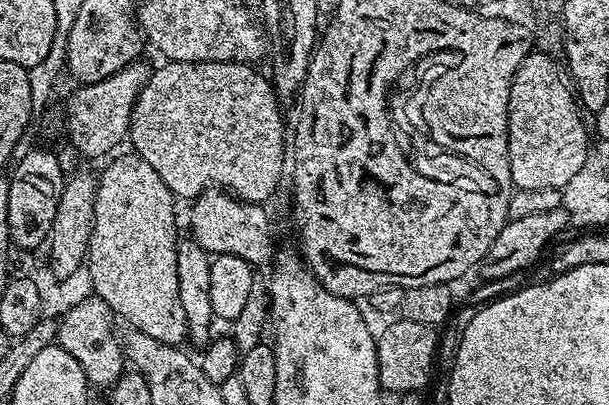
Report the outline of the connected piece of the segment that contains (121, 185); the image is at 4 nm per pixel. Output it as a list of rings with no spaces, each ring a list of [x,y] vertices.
[[[128,155],[129,157],[114,156],[109,166],[97,177],[97,190],[95,191],[95,223],[91,227],[91,239],[89,240],[89,256],[87,258],[87,273],[89,269],[89,281],[93,284],[92,292],[101,298],[103,303],[107,303],[107,307],[111,307],[111,311],[118,318],[121,317],[125,325],[137,327],[143,335],[149,335],[152,339],[157,339],[159,343],[165,345],[180,346],[182,342],[189,336],[189,328],[187,327],[187,315],[183,315],[183,307],[179,300],[179,271],[177,270],[177,246],[179,244],[179,236],[177,237],[177,209],[175,198],[171,190],[167,187],[167,183],[163,183],[163,179],[159,179],[159,175],[147,164],[142,157],[136,155]]]

